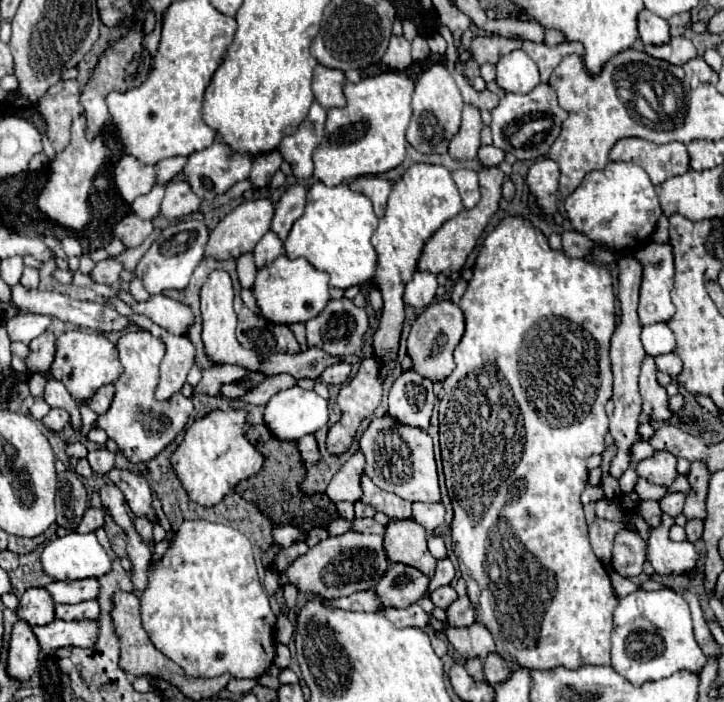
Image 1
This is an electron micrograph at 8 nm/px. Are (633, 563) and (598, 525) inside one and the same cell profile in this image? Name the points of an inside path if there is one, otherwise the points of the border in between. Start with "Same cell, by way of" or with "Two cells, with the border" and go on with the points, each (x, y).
Two cells, with the border (610, 565), (612, 562), (612, 548), (614, 536), (621, 529), (626, 529), (628, 526)

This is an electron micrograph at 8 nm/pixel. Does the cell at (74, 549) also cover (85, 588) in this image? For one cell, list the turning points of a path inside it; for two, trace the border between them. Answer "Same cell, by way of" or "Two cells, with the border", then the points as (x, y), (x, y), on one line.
Two cells, with the border (54, 580), (66, 581), (86, 578), (97, 578), (98, 580)

